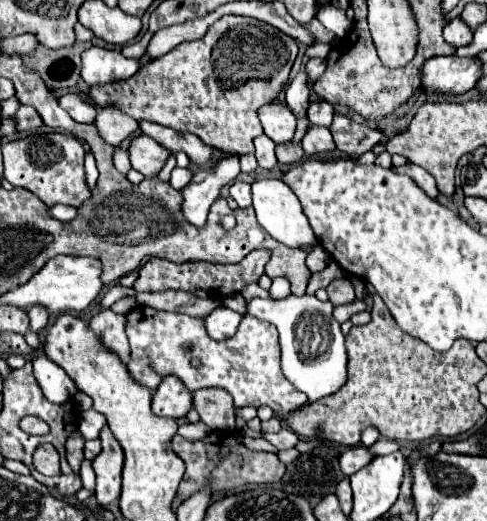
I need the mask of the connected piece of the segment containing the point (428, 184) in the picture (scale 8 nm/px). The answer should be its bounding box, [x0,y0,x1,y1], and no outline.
[406,165,440,199]

